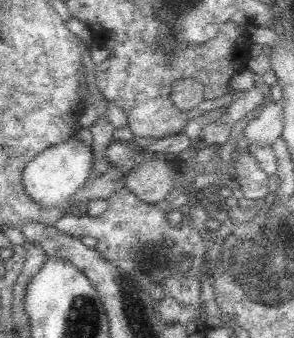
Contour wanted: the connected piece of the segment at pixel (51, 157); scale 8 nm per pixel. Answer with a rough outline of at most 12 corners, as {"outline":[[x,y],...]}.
{"outline":[[77,135],[35,155],[22,184],[33,201],[67,205],[86,186],[92,148]]}

